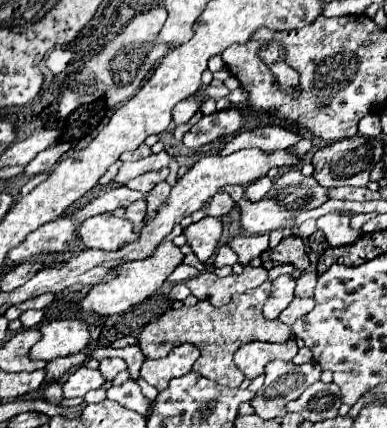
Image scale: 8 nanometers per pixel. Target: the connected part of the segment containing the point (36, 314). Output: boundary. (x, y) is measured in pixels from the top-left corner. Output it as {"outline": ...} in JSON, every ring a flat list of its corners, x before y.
{"outline":[[29,309,23,312,20,316,23,329,32,328,40,323,45,312,43,310]]}

